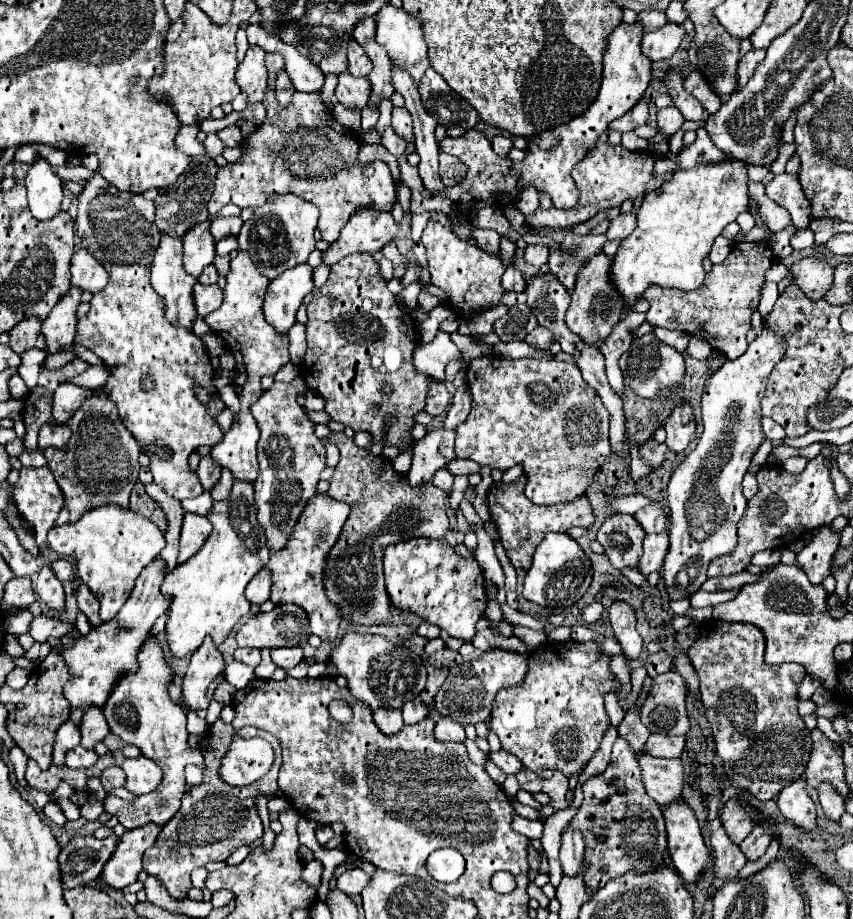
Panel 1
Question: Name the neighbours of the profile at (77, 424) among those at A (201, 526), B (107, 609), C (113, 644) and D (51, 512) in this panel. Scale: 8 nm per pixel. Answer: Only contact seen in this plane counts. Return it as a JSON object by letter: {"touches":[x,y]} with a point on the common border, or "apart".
{"A":"apart","B":{"touches":[99,506]},"C":"apart","D":{"touches":[57,483]}}

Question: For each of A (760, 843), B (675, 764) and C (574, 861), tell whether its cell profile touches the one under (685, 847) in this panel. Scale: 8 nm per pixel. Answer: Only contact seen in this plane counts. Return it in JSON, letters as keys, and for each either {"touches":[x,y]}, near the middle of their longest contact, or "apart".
{"A":"apart","B":{"touches":[671,803]},"C":"apart"}

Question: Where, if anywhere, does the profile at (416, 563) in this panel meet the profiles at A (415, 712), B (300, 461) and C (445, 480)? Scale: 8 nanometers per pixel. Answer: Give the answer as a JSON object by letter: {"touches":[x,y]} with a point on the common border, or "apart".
{"A":"apart","B":"apart","C":"apart"}

